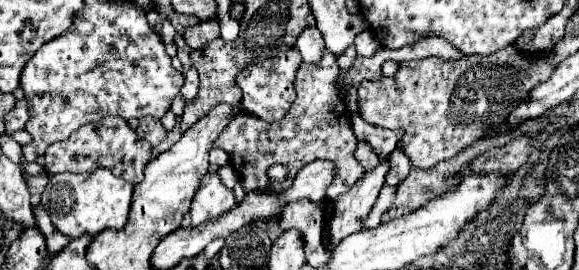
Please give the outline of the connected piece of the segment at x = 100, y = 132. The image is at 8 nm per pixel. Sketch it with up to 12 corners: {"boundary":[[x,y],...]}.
{"boundary":[[121,116],[77,128],[45,170],[109,168],[137,184],[151,150]]}

